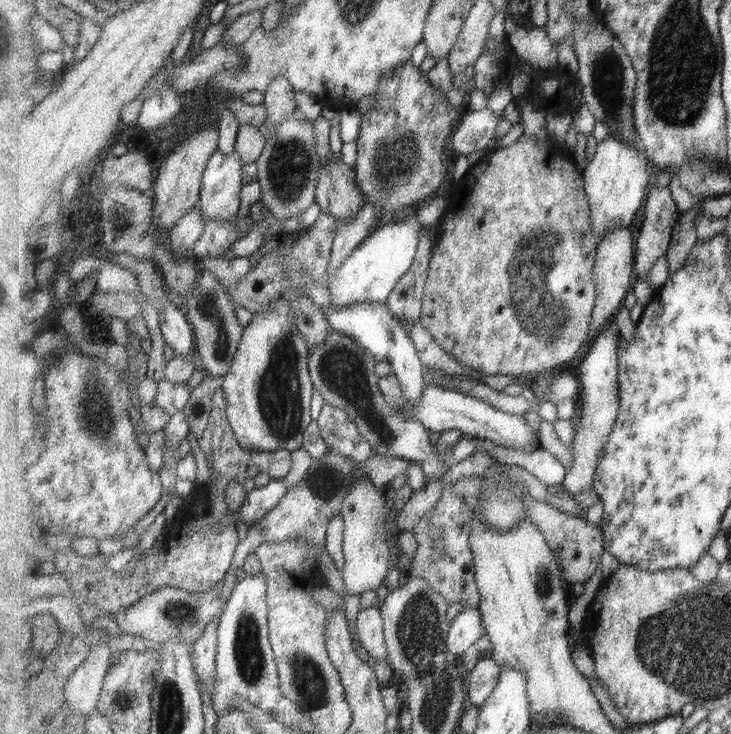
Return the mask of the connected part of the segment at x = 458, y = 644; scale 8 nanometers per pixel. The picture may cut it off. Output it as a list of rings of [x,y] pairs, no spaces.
[[[462,608],[451,621],[447,638],[447,648],[455,655],[467,653],[483,636],[486,635],[483,626],[483,614],[480,608]]]

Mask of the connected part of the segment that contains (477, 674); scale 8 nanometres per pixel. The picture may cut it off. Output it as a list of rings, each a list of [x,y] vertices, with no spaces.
[[[492,658],[481,660],[471,672],[467,693],[472,705],[479,708],[495,693],[500,684],[502,667]]]

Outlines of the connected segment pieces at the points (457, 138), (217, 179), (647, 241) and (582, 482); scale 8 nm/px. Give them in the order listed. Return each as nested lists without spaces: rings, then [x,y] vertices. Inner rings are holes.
[[[489,108],[480,111],[466,111],[451,138],[450,149],[468,156],[470,152],[489,149],[491,140],[497,137],[497,125],[502,115],[497,116]]]
[[[217,151],[202,177],[202,191],[197,208],[209,221],[235,222],[241,210],[241,188],[245,184],[242,156]]]
[[[668,186],[663,188],[650,188],[646,195],[644,217],[639,232],[640,238],[635,242],[635,268],[639,270],[640,280],[647,281],[653,264],[655,264],[661,256],[666,256],[668,253],[670,242],[672,241],[671,234],[680,218],[677,202],[673,200],[673,196],[671,196]]]
[[[614,321],[609,322],[607,330],[601,330],[599,336],[589,344],[589,350],[584,354],[574,369],[583,385],[582,399],[579,399],[579,415],[577,417],[578,434],[573,444],[573,462],[567,476],[562,483],[566,492],[572,497],[595,488],[599,470],[599,460],[602,460],[610,441],[610,433],[614,430],[615,421],[619,420],[622,412],[621,396],[619,390],[620,376],[622,372],[622,359],[619,358],[619,345],[623,342],[620,331]]]

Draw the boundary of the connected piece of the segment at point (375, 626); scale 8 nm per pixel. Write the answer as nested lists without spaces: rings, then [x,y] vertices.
[[[375,606],[361,609],[356,618],[357,638],[362,647],[375,660],[387,660],[389,650],[386,644],[384,618]]]

